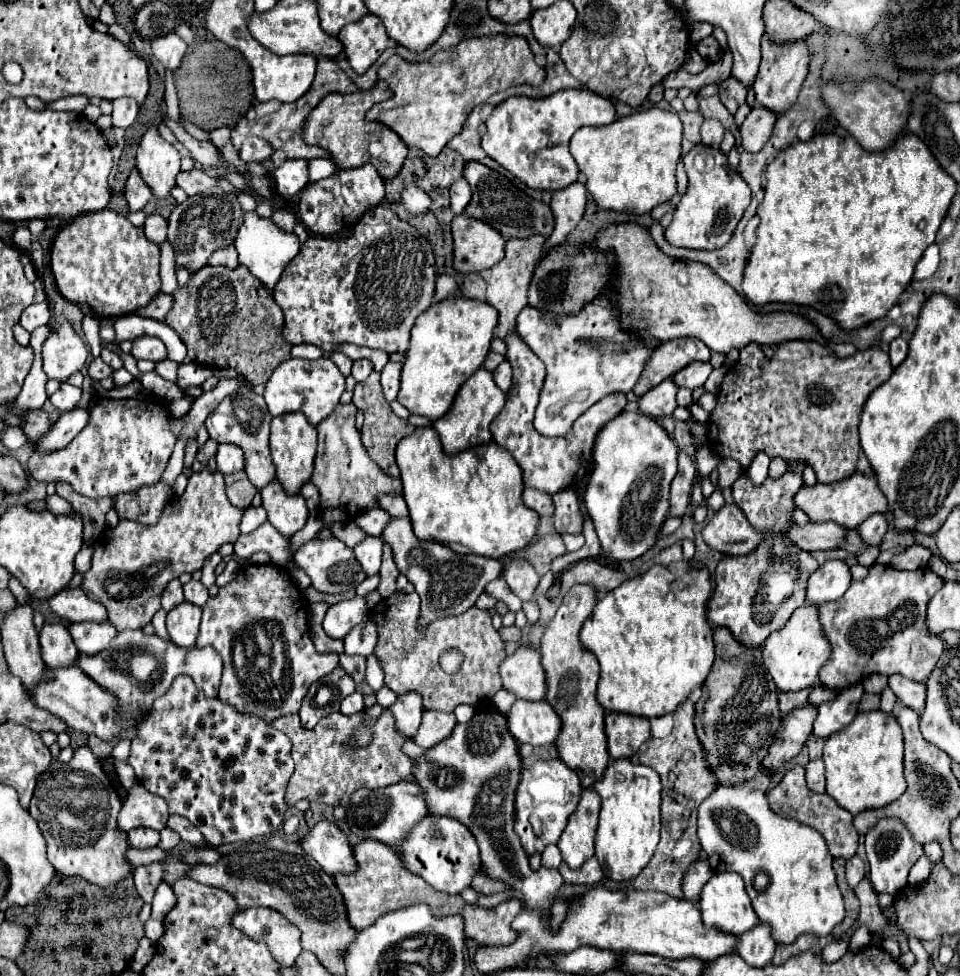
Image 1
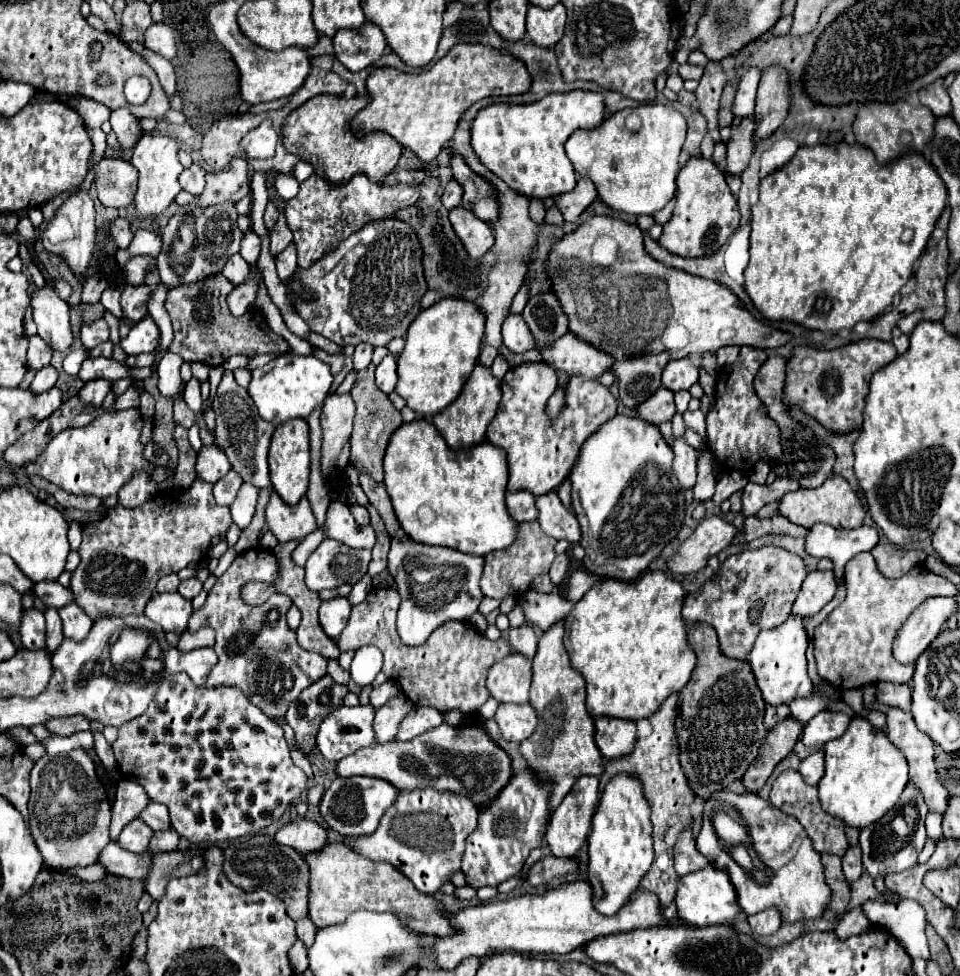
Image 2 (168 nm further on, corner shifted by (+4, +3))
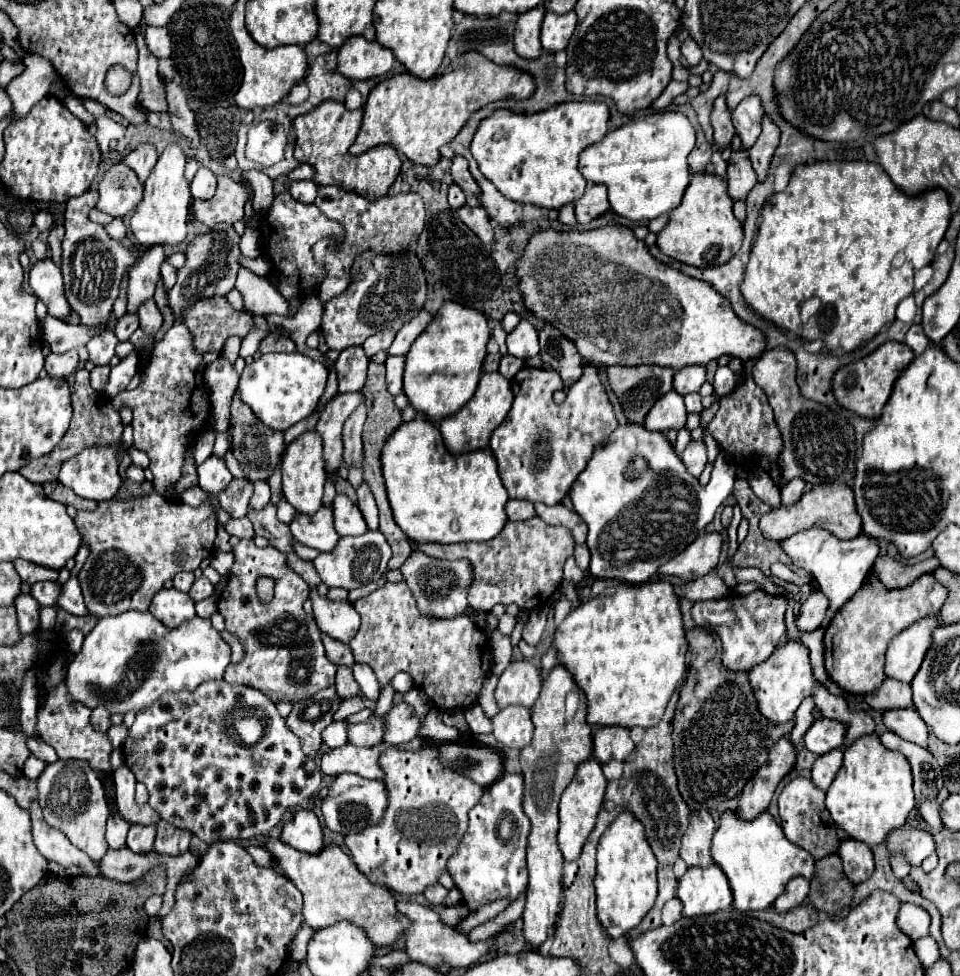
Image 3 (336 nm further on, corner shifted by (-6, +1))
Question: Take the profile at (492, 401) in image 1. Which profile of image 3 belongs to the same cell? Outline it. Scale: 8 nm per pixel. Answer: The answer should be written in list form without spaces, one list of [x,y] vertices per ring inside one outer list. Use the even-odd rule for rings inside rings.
[[[499,372],[483,374],[479,380],[475,396],[465,404],[465,408],[461,408],[457,414],[443,418],[439,430],[441,430],[441,436],[445,440],[445,448],[451,454],[463,454],[463,452],[487,448],[493,430],[507,418],[511,404],[513,404],[513,392],[511,392],[509,380],[501,378]]]

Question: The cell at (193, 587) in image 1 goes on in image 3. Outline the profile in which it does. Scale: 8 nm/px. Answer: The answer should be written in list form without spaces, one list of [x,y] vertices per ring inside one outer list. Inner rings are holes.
[[[201,576],[195,579],[191,590],[189,590],[189,596],[191,596],[195,602],[199,602],[199,600],[203,600],[203,598],[211,596],[214,592],[215,588],[213,584],[211,584],[205,576]]]

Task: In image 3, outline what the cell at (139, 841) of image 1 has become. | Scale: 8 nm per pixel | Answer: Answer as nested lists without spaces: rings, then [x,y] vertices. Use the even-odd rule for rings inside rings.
[[[133,824],[127,834],[127,846],[133,852],[151,852],[155,842],[155,826]]]

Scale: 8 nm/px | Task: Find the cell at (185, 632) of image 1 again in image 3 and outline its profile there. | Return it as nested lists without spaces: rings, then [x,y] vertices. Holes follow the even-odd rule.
[[[161,588],[153,596],[149,604],[149,612],[165,626],[177,628],[181,622],[195,616],[195,602],[185,592],[173,588]]]

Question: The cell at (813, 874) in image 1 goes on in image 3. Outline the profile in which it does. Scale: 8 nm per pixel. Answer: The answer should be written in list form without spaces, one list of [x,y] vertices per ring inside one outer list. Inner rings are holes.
[[[725,812],[721,818],[721,826],[713,836],[711,856],[729,880],[733,892],[733,908],[741,912],[769,908],[785,890],[789,878],[811,878],[815,870],[815,860],[799,846],[793,846],[785,838],[781,826],[767,812],[763,812],[753,822],[737,818],[735,812]]]

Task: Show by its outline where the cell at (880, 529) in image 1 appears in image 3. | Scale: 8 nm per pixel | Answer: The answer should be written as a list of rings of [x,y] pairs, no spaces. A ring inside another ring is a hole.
[[[821,528],[801,530],[801,532],[785,538],[783,542],[779,542],[779,546],[783,548],[783,552],[791,558],[791,562],[797,568],[809,570],[813,574],[821,592],[827,596],[829,610],[827,610],[823,626],[827,626],[831,622],[831,618],[835,616],[835,612],[863,586],[865,572],[869,570],[869,566],[875,562],[877,554],[879,554],[879,546],[877,546],[877,542],[873,542],[873,538],[865,538],[861,534],[853,540],[839,540]]]

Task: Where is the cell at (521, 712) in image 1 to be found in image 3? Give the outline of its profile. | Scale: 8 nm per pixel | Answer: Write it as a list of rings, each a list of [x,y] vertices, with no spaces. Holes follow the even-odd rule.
[[[507,706],[499,710],[499,714],[491,722],[493,722],[493,736],[499,744],[521,750],[531,742],[533,722],[529,708]]]

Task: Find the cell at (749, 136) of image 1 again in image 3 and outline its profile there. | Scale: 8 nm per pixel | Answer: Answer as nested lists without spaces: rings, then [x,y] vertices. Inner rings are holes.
[[[739,150],[731,154],[729,166],[727,166],[727,192],[733,202],[745,200],[749,190],[757,184],[757,176],[753,174],[753,168],[749,164],[747,152]]]

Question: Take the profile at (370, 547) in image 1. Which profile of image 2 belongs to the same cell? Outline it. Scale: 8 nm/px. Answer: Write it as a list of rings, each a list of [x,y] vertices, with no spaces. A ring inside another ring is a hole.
[[[331,502],[325,520],[325,534],[355,550],[371,550],[375,544],[375,532],[371,526],[359,526],[343,502]]]

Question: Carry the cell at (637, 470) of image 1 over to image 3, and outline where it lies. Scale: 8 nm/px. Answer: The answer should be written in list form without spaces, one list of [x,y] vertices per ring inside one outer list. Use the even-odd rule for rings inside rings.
[[[637,424],[615,428],[609,440],[593,450],[587,468],[579,474],[569,492],[575,512],[589,526],[587,546],[591,550],[591,574],[597,578],[611,578],[629,584],[651,580],[657,574],[659,566],[685,550],[685,546],[689,546],[705,530],[723,500],[731,496],[733,482],[735,464],[724,453],[720,453],[713,463],[711,482],[707,486],[701,486],[699,480],[685,470],[681,458],[675,454],[665,434],[645,430]]]

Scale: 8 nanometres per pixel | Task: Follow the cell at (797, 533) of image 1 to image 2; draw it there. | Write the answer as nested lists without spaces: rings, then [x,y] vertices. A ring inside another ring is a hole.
[[[721,516],[703,518],[695,532],[681,544],[679,552],[667,562],[667,566],[677,574],[699,572],[711,556],[731,546],[737,534],[741,534],[741,530]]]

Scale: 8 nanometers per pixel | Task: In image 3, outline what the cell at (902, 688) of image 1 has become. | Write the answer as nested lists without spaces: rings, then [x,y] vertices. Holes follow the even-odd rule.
[[[887,678],[875,692],[865,696],[865,702],[873,710],[893,710],[893,708],[913,708],[909,684]]]

